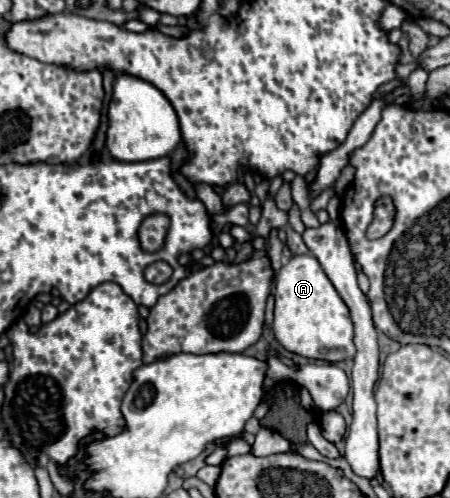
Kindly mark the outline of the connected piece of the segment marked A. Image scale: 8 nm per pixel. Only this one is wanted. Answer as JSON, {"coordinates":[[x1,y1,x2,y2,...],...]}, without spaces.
{"coordinates":[[296,254,292,256,278,272,276,286,274,286,274,322,272,332,276,340,294,354,326,360,326,362,340,362,346,358,354,358,354,342,352,342,352,320,348,306,338,296,336,288,324,274,322,266,316,262,314,256]]}

